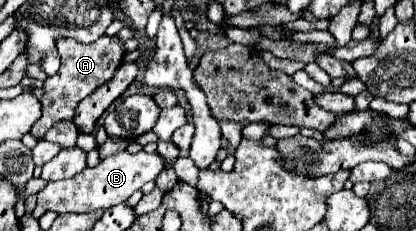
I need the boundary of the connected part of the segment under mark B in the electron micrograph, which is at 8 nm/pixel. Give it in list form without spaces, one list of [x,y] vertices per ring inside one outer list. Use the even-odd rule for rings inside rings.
[[[118,151],[110,157],[106,157],[104,161],[100,161],[96,167],[84,169],[82,173],[78,173],[72,179],[46,183],[46,187],[38,193],[38,205],[46,207],[48,211],[54,211],[54,213],[78,213],[78,215],[96,211],[96,209],[110,209],[118,203],[124,203],[144,183],[154,181],[164,167],[166,167],[166,161],[156,151],[154,153]]]

